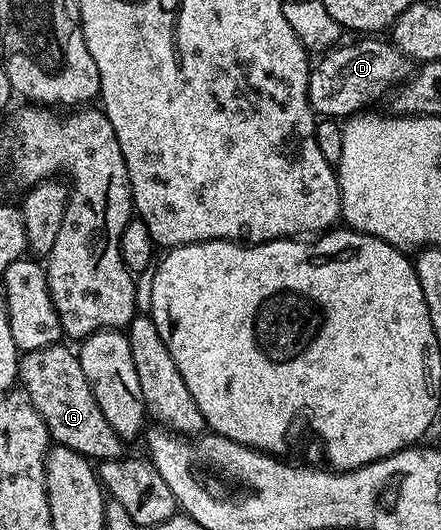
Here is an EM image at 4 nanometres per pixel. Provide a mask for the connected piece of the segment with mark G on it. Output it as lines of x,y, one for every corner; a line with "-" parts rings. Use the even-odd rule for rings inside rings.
55,345
25,352
18,365
18,378
21,390
32,401
32,405
40,413
44,425
48,429
51,440
59,447
67,447
76,453
86,456
91,461
123,458
124,440
118,436
116,429
108,425
104,413
100,413
100,405
96,405
94,391
90,387
88,377
84,377
84,369
80,369
80,361
73,350

